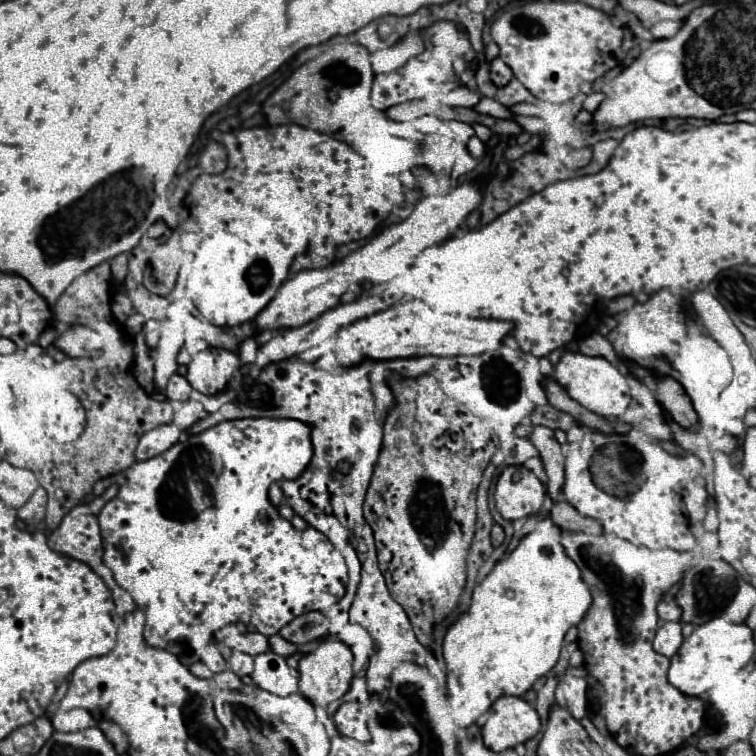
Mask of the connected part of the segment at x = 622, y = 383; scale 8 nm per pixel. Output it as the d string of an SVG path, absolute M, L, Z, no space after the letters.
M565 351L561 355L561 361L555 367L553 377L565 387L569 397L573 397L583 407L587 407L589 411L603 415L603 417L621 415L631 401L625 375L621 375L619 369L603 357L589 357L589 355L583 355L579 351Z

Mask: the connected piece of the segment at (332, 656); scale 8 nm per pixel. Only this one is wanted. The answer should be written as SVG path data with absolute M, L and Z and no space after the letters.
M327 639L315 651L303 655L297 669L299 669L299 693L307 697L311 703L319 707L327 707L329 703L341 699L351 687L353 653L345 643L337 639Z

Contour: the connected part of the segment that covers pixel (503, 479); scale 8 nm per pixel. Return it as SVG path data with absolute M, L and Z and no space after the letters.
M525 465L505 467L495 485L495 505L503 519L515 521L535 515L545 499L545 487Z

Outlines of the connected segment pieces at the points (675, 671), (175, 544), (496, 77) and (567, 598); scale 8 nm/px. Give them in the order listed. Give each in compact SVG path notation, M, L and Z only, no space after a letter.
M715 617L695 627L695 631L683 641L679 651L671 657L669 681L681 693L701 697L725 677L741 671L753 659L753 655L755 655L753 631L745 623L729 623L723 617Z
M249 417L249 419L233 419L233 421L223 421L217 423L197 435L187 435L181 441L177 441L171 449L165 453L145 459L145 461L135 461L131 467L123 471L125 483L121 485L117 497L113 497L99 513L99 525L101 525L101 535L103 535L103 563L113 571L115 581L129 591L133 601L139 605L139 609L145 611L147 623L145 623L145 641L147 645L155 645L161 649L167 649L169 653L175 655L185 655L189 653L189 645L185 641L185 629L187 625L193 625L193 619L215 619L219 625L229 625L229 623L245 623L245 625L255 625L259 633L265 637L279 633L283 625L293 621L295 617L309 613L309 611L323 611L329 605L337 603L345 595L347 587L347 565L343 555L333 547L333 543L319 533L313 527L307 527L303 531L297 531L291 521L283 519L277 511L277 507L271 505L269 501L269 485L277 479L297 479L309 465L313 457L313 443L311 443L311 425L299 421L299 419L269 419L269 417Z
M495 57L489 65L491 65L491 81L493 81L495 85L503 87L503 85L507 85L507 83L513 79L511 67L509 67L509 65L505 65L499 57Z
M553 523L525 535L519 545L475 587L469 611L449 627L443 641L443 657L447 663L447 695L459 727L473 725L501 695L521 697L527 693L539 677L555 667L565 633L569 627L579 625L589 611L593 601L591 591L575 561L567 557L559 539L561 531Z

